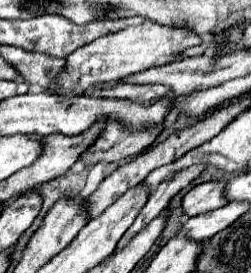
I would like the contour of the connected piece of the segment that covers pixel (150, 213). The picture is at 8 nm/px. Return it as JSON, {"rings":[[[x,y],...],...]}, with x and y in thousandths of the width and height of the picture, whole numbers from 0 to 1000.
{"rings":[[[789,608],[789,615],[749,615],[749,623],[717,630],[709,645],[693,645],[685,659],[637,674],[637,681],[598,711],[582,755],[558,769],[558,784],[550,784],[542,806],[534,806],[534,821],[526,821],[526,828],[502,842],[502,857],[478,872],[478,886],[462,894],[462,916],[454,916],[454,923],[478,923],[566,835],[582,835],[582,828],[669,755],[677,725],[685,725],[693,711],[709,711],[733,681],[749,681],[805,623],[813,623],[813,615],[797,615],[797,608]]]}

